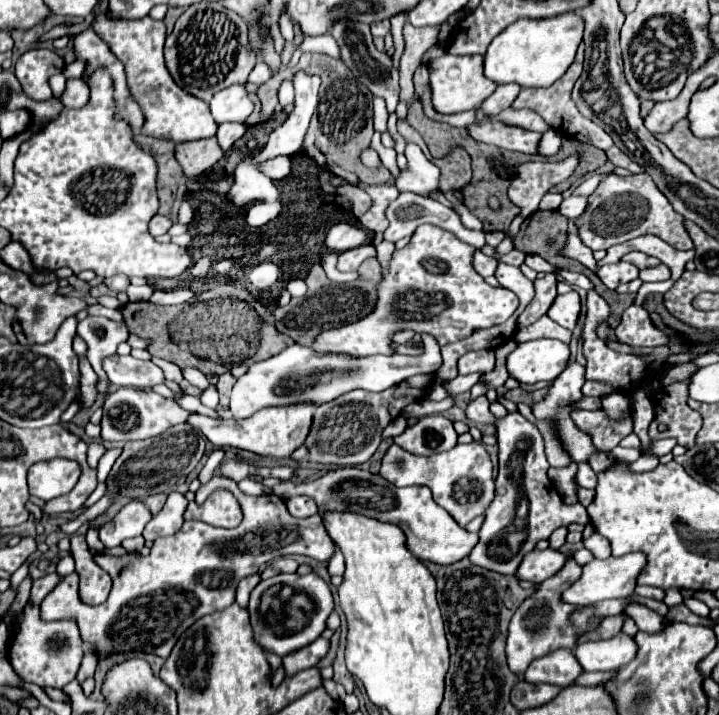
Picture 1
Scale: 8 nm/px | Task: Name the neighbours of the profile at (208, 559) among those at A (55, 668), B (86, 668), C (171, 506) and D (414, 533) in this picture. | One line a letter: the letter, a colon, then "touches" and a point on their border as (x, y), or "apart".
A: touches (62, 618)
B: touches (93, 651)
C: touches (177, 531)
D: touches (278, 495)

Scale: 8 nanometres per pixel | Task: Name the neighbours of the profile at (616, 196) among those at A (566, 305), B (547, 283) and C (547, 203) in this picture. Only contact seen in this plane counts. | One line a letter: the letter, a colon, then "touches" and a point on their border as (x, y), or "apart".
A: apart
B: apart
C: apart

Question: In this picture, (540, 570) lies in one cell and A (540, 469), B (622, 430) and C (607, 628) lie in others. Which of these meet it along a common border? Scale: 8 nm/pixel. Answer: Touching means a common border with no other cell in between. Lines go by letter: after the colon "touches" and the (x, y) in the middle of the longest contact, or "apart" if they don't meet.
A: touches (522, 558)
B: apart
C: apart

